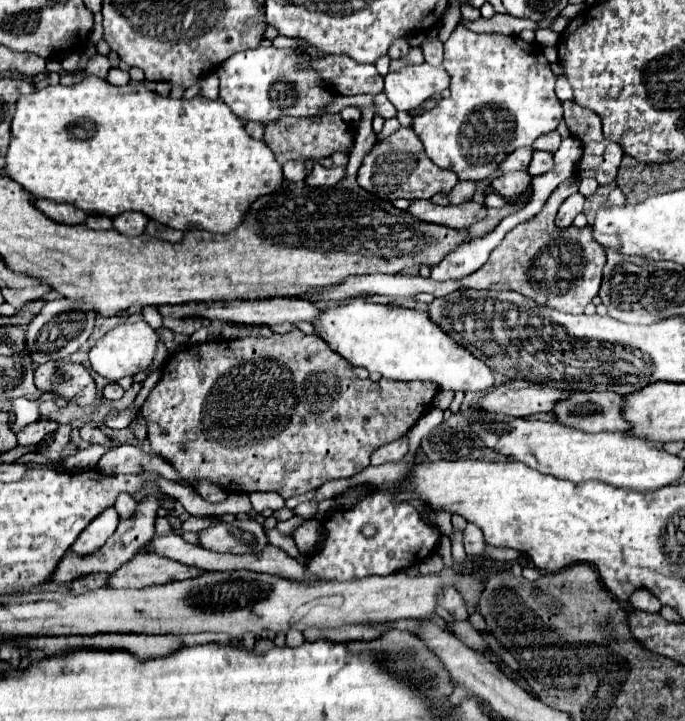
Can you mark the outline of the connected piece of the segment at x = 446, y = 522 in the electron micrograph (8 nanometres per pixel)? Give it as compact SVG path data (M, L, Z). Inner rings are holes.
M444 510L436 511L435 514L435 524L440 530L442 535L450 536L454 528L451 522L452 515Z

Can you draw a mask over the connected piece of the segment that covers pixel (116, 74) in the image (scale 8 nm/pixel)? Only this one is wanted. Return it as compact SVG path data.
M112 68L106 80L108 80L110 84L114 84L114 86L126 86L126 84L130 84L128 72L122 72L120 68Z

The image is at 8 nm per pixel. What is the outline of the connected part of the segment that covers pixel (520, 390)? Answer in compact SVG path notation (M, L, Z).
M510 380L490 390L486 396L482 396L476 408L492 414L508 414L524 418L534 412L550 412L554 402L560 398L564 398L564 392L556 388L526 380Z

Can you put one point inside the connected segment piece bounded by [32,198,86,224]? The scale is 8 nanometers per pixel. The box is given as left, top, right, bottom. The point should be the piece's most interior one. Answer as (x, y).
(64, 213)

